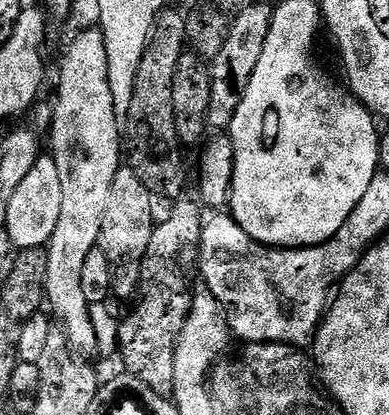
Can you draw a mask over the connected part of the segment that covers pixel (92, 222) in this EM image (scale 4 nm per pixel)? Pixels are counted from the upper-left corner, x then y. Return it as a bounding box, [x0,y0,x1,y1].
[44,27,123,354]

